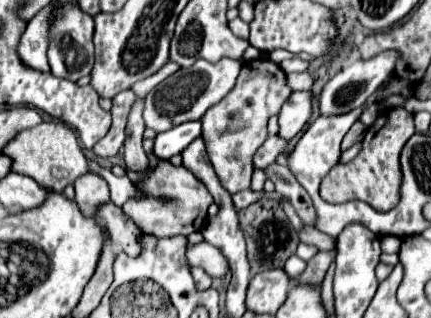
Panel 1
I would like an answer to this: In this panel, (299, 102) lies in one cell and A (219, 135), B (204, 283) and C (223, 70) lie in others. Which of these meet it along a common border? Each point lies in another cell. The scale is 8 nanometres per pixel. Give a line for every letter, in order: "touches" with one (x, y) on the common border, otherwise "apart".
A: touches (284, 103)
B: apart
C: apart

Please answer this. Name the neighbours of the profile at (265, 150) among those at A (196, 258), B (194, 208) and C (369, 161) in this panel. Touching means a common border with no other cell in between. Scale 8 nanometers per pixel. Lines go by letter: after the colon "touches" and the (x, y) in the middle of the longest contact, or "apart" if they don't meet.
A: apart
B: apart
C: apart

